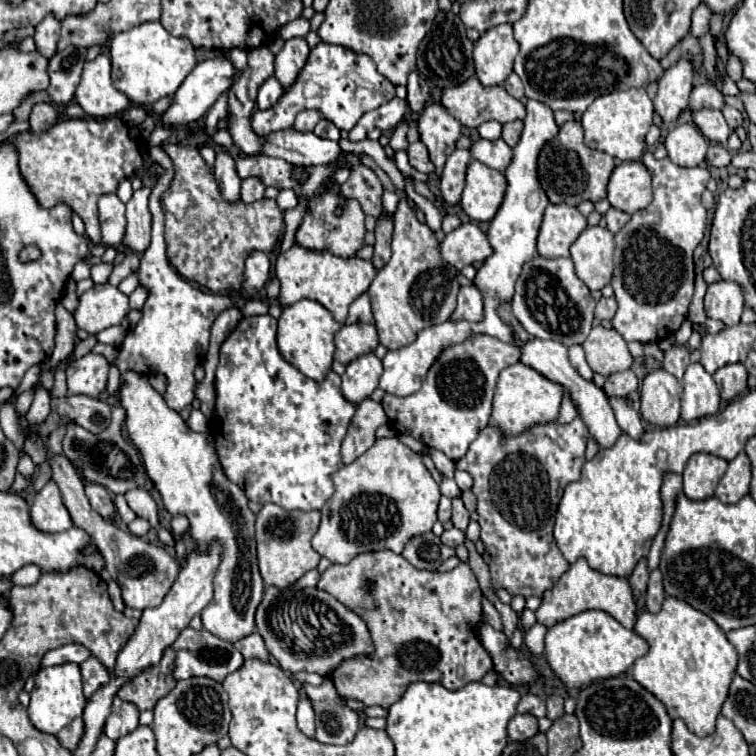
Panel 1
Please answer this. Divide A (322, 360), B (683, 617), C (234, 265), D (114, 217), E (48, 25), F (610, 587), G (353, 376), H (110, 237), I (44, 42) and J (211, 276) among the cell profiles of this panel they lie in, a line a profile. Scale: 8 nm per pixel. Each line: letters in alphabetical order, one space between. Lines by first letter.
A
B
C J
D H
E I
F
G

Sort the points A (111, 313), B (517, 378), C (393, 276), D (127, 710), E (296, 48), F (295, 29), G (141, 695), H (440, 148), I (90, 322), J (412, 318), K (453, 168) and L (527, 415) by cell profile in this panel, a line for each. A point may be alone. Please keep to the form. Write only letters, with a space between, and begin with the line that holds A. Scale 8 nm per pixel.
A I
B L
C J
D
E
F
G
H
K

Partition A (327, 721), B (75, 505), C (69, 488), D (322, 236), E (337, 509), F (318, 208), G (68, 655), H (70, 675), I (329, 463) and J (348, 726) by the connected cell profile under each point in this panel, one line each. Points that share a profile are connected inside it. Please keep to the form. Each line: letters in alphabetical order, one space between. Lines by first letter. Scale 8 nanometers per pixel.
A J
B C
D F
E
G
H
I

